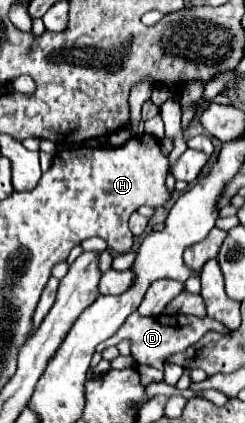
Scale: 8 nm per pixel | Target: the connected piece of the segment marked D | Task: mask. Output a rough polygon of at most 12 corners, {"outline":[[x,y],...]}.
{"outline":[[131,313],[105,347],[131,343],[139,365],[159,371],[165,357],[207,331],[227,329],[209,317]]}

